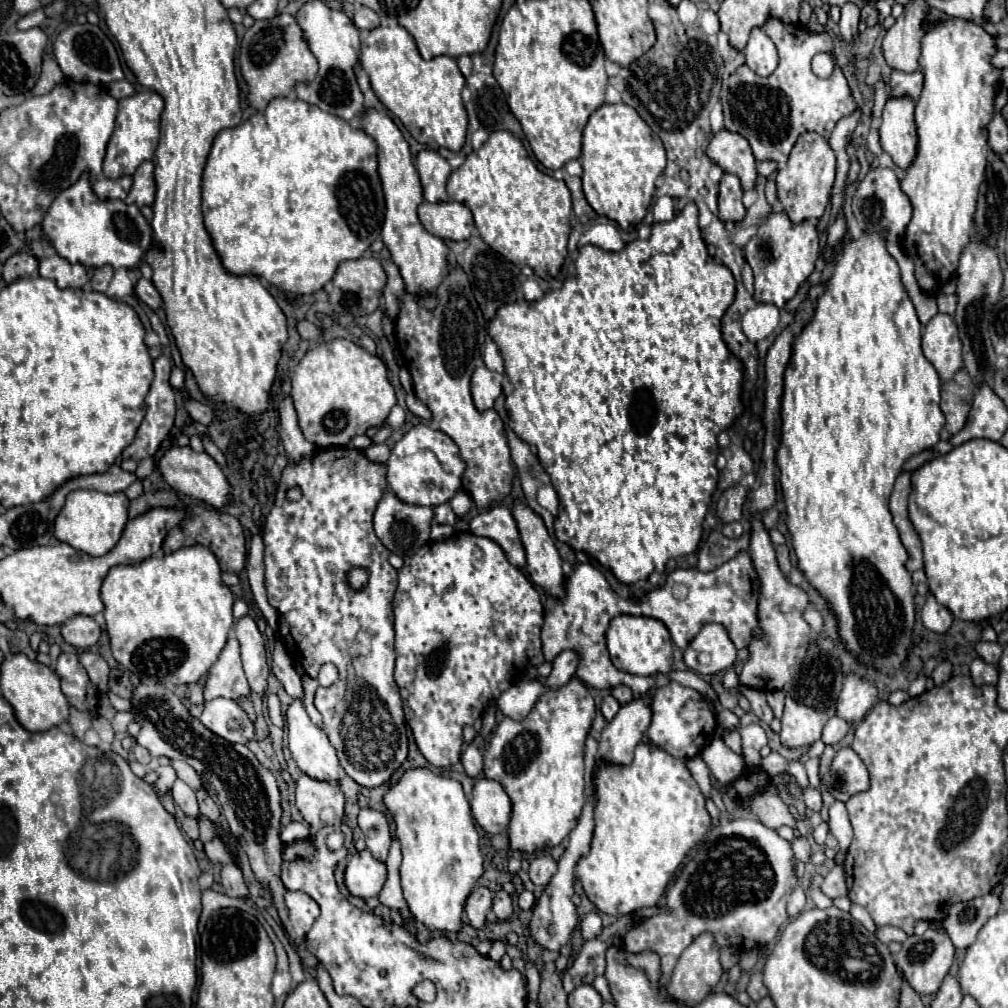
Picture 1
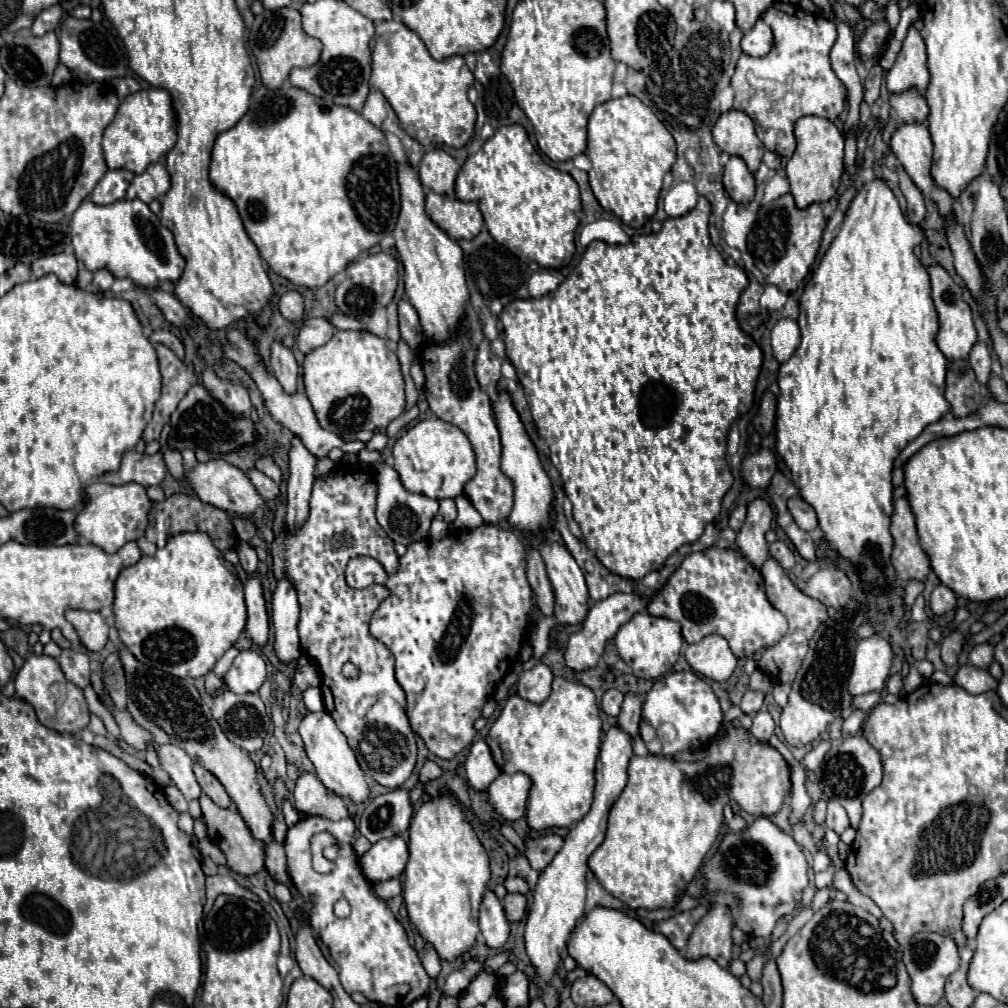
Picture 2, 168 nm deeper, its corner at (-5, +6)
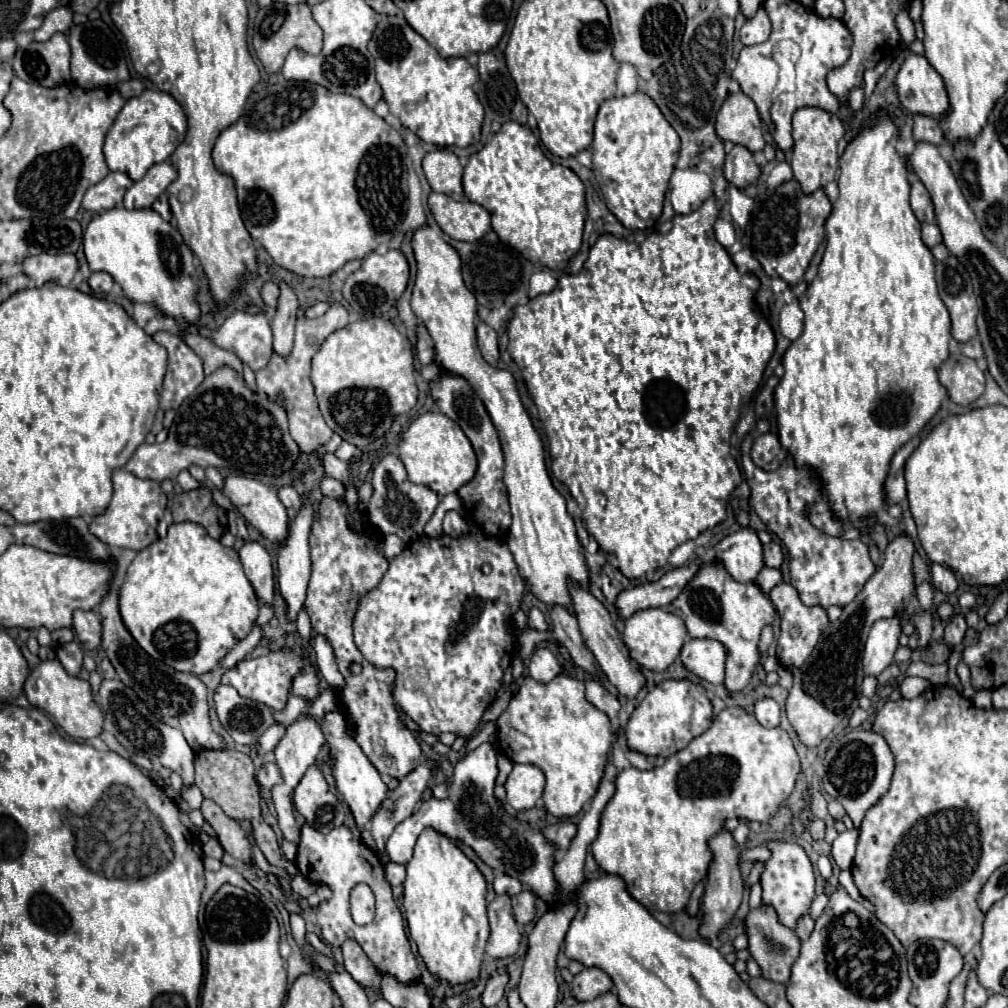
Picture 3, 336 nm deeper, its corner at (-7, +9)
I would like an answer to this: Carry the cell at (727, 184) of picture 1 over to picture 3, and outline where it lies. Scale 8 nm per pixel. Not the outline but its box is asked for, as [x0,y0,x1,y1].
[723,146,761,190]

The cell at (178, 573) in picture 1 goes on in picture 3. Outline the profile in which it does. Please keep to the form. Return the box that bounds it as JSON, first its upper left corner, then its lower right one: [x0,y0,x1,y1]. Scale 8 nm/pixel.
[119,522,261,676]

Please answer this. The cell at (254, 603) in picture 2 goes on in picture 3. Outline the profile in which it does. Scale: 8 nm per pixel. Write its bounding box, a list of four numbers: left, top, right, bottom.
[239,540,275,602]

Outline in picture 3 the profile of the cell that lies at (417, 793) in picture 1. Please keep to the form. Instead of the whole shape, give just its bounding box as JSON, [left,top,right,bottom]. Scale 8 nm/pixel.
[403,828,489,986]

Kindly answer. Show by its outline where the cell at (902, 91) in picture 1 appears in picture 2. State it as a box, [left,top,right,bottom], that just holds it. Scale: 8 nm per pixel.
[889,87,929,123]

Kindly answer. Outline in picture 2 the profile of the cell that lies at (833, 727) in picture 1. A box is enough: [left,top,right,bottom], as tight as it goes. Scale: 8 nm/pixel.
[853,693,881,713]

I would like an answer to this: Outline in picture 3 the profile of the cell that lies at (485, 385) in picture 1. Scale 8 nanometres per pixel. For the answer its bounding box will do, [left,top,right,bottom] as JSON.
[477,322,499,366]

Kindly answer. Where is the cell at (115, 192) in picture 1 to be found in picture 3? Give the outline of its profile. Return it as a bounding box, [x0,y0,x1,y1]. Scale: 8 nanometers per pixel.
[81,172,133,214]

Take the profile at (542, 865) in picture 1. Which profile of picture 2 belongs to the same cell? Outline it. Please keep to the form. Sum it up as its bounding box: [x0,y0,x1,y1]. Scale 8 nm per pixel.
[525,835,563,871]

